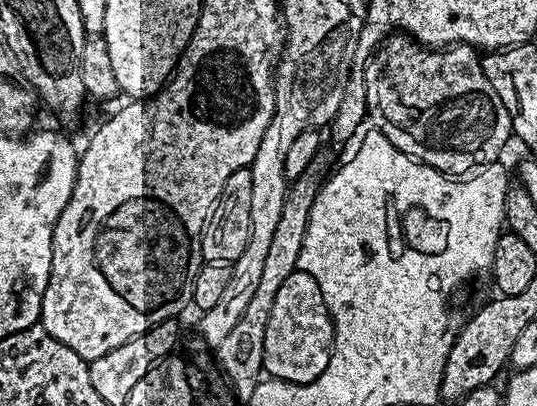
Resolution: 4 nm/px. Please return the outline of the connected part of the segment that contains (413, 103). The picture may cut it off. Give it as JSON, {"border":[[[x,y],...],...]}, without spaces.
{"border":[[[394,32],[377,47],[364,65],[365,109],[370,123],[399,152],[435,168],[440,174],[465,176],[484,168],[502,157],[501,149],[513,134],[513,121],[499,100],[499,92],[491,88],[491,80],[481,67],[478,51],[472,46],[423,46],[404,32]]]}

